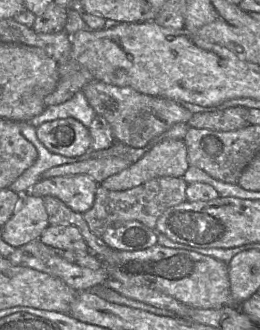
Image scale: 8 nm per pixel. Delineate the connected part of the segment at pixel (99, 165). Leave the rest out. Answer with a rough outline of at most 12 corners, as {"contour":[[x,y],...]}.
{"contour":[[121,157],[87,159],[48,169],[42,178],[88,175],[98,184],[133,163]]}

